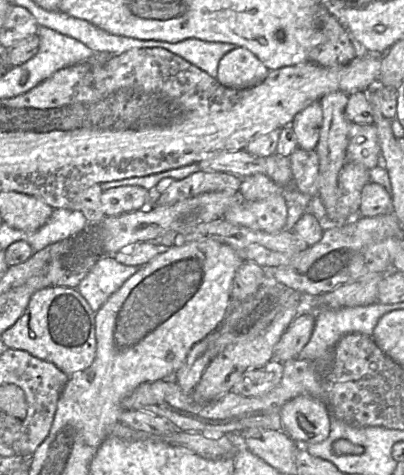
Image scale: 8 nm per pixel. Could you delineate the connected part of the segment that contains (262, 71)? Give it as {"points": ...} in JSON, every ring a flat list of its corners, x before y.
{"points":[[237,47,220,60,217,80,231,89,247,89,261,83,269,69,251,51]]}

